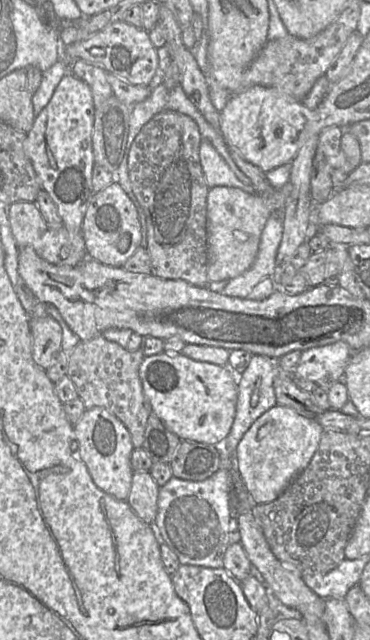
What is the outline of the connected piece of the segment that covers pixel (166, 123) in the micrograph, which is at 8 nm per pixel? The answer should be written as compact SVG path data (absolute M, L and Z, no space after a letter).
M173 110L157 113L140 130L128 157L129 177L133 192L146 215L148 251L152 275L162 279L184 280L197 287L208 287L207 196L209 186L200 163L202 141L197 123Z

